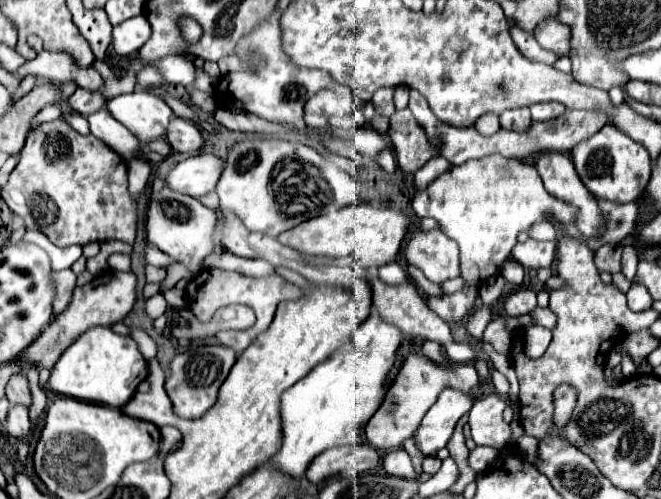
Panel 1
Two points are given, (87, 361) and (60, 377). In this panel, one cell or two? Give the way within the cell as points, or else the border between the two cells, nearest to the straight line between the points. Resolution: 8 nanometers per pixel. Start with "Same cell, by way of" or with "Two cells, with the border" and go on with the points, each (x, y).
Same cell, by way of (73, 365)

